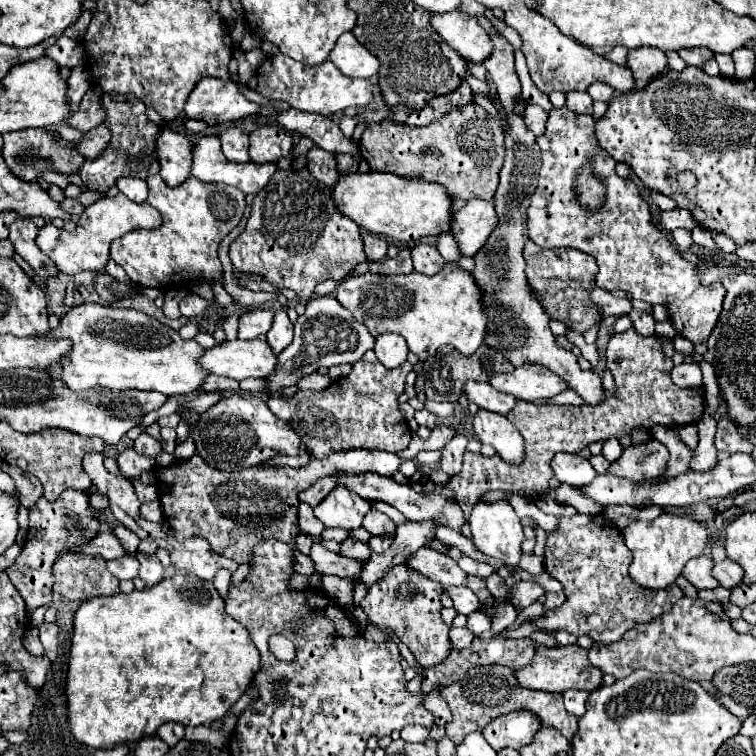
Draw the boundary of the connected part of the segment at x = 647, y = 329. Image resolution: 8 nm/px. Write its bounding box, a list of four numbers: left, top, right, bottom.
[628,310,654,336]

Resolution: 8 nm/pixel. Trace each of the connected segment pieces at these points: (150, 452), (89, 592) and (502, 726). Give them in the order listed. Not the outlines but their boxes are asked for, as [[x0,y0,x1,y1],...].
[[134,432,160,458],[54,554,120,600],[484,712,540,752]]

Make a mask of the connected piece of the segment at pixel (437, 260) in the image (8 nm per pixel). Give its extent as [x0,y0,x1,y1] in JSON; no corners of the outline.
[412,244,446,276]

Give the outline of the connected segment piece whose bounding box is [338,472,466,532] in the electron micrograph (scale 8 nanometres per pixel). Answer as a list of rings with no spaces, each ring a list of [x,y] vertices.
[[[368,472],[368,474],[338,474],[338,476],[340,476],[338,484],[350,488],[352,492],[356,492],[362,498],[380,500],[380,502],[394,506],[408,520],[436,520],[438,526],[446,526],[446,528],[456,530],[456,532],[462,532],[462,526],[466,524],[466,516],[464,516],[462,508],[456,504],[456,500],[452,498],[450,490],[444,490],[444,494],[440,494],[440,492],[416,492],[408,484],[398,484],[396,480],[392,480],[388,476],[380,476],[380,474],[372,474],[372,472]]]

